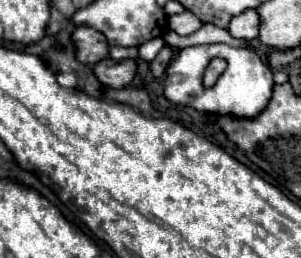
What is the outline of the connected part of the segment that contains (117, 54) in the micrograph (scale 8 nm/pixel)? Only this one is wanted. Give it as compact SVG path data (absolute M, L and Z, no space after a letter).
M110 47L110 53L108 53L108 57L112 57L114 61L126 59L126 57L132 57L132 59L136 59L136 57L138 57L138 49L136 49L136 47Z

